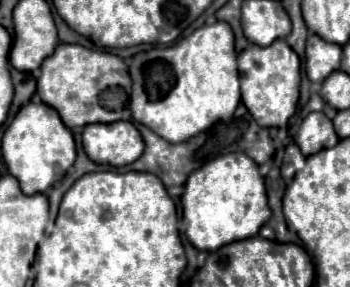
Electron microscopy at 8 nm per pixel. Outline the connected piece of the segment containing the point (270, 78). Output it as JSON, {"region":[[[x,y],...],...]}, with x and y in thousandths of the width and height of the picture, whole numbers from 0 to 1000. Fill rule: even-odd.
{"region":[[[789,139],[783,153],[749,160],[709,160],[697,181],[680,188],[680,258],[691,293],[691,355],[726,418],[751,446],[811,446],[823,436],[829,404],[846,390],[854,359],[857,310],[857,202],[851,188],[817,153],[817,139]]]}

